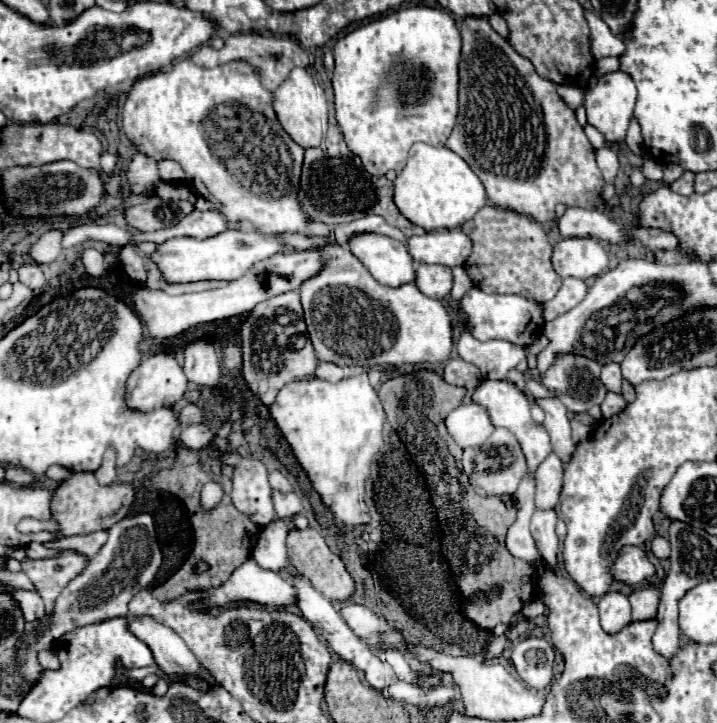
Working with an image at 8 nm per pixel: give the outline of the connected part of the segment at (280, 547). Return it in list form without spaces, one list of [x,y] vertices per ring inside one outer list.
[[[272,520],[272,524],[268,524],[262,530],[260,540],[252,552],[252,558],[260,568],[270,572],[282,572],[288,566],[286,534],[288,534],[286,520]]]

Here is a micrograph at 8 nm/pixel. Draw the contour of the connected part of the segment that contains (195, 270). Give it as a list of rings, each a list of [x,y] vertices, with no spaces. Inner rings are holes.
[[[224,230],[212,238],[196,240],[196,238],[172,238],[158,246],[158,250],[150,256],[154,264],[162,270],[164,278],[168,282],[198,282],[198,280],[238,280],[244,276],[244,272],[278,252],[282,252],[284,246],[276,240],[262,236],[258,232],[242,232],[242,230]]]

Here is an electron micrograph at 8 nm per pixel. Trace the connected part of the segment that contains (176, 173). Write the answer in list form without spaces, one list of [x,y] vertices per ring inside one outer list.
[[[160,160],[158,162],[158,172],[164,182],[174,182],[174,180],[184,180],[184,170],[178,162],[174,160]]]

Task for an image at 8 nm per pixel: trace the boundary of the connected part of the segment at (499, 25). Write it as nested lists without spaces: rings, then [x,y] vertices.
[[[496,12],[496,14],[492,14],[492,16],[488,16],[488,22],[492,24],[492,28],[502,36],[502,38],[506,38],[508,40],[508,34],[510,34],[510,30],[508,30],[508,24],[506,24],[506,20]]]

